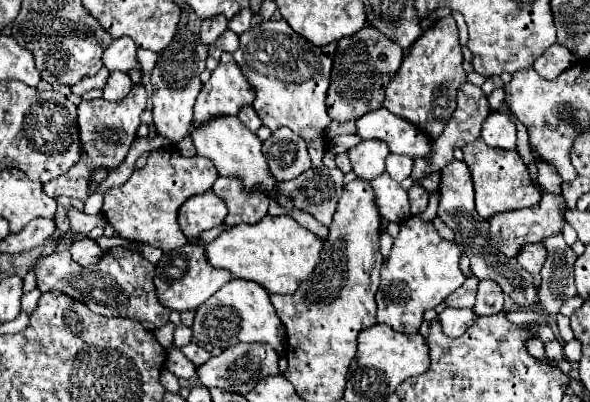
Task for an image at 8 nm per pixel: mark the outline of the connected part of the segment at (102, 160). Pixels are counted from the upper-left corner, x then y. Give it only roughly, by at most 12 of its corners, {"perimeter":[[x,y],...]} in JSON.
{"perimeter":[[144,85],[124,101],[78,105],[82,157],[48,181],[50,197],[84,201],[96,169],[124,163],[146,109]]}

